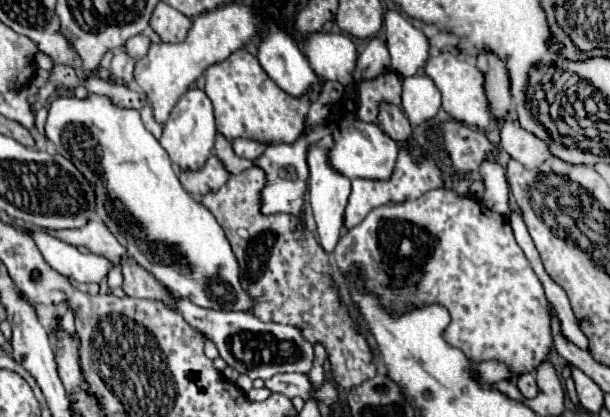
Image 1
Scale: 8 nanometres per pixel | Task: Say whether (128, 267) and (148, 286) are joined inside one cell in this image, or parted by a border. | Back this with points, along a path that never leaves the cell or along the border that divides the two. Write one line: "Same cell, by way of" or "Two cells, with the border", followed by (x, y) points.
Same cell, by way of (149, 282)

